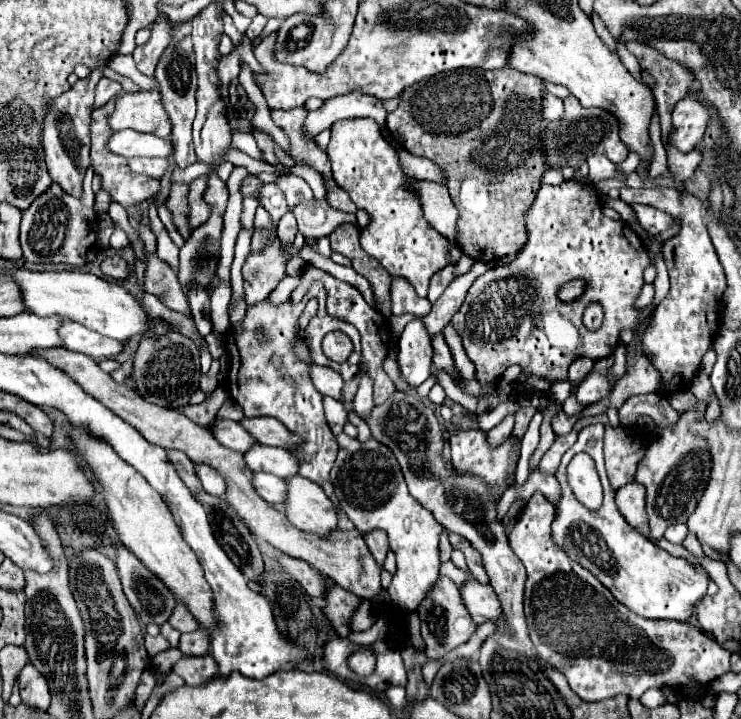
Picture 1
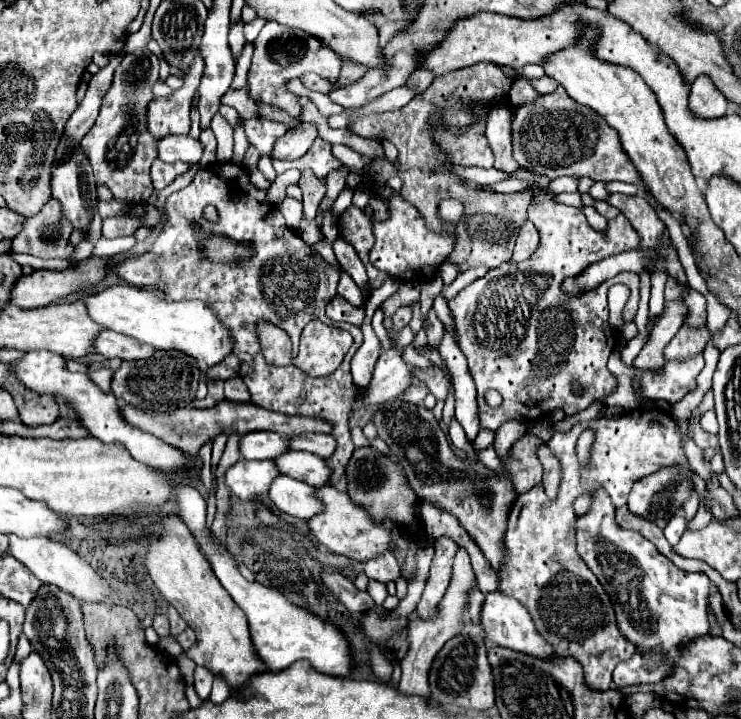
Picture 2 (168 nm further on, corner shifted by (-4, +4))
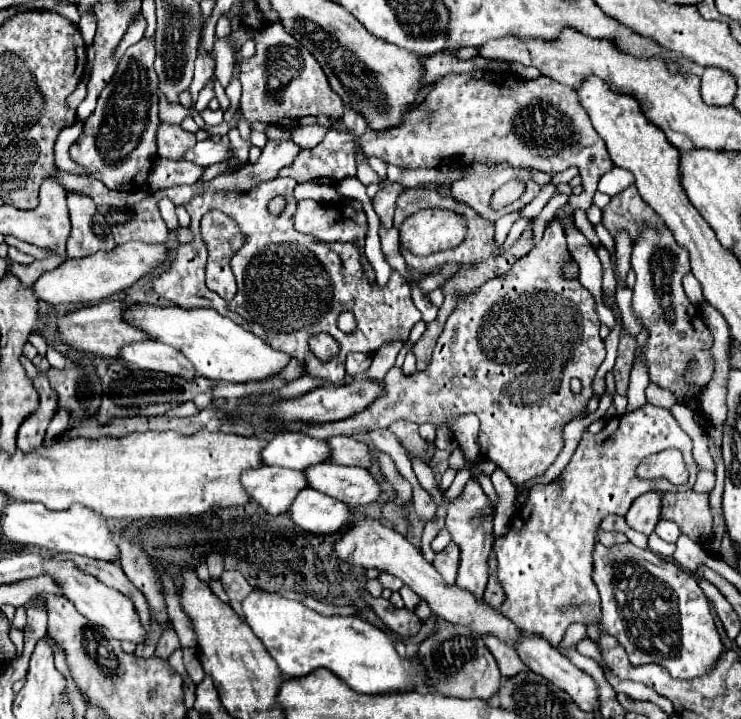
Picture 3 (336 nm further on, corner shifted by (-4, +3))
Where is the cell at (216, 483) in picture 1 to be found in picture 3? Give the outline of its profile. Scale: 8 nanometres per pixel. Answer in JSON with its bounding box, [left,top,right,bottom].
[242,466,308,516]

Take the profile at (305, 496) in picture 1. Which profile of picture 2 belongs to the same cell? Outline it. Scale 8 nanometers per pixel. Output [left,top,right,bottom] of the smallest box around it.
[308,485,394,561]

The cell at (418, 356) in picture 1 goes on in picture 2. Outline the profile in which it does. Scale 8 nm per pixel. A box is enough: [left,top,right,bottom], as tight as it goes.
[364,347,414,405]

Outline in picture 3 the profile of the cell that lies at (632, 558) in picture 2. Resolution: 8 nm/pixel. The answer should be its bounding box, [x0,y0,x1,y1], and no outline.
[588,542,724,680]

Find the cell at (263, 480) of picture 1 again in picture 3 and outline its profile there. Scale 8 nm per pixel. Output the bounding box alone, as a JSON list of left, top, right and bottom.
[288,488,350,536]

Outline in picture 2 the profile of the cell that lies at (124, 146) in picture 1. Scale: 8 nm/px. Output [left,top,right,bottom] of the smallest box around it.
[158,135,202,163]

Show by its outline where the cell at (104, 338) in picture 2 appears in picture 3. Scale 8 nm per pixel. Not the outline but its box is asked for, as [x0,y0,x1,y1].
[120,340,198,382]

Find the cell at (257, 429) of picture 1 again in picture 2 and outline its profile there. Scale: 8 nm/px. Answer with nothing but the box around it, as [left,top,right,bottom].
[288,433,334,459]

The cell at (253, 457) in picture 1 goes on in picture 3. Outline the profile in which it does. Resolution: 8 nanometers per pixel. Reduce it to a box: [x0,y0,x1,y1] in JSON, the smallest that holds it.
[306,464,382,506]

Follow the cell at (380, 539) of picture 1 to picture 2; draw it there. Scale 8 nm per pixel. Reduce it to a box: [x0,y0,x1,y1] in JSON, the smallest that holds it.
[364,551,400,583]

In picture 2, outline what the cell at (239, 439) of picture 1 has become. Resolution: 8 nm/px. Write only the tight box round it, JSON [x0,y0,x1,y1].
[240,431,288,459]

